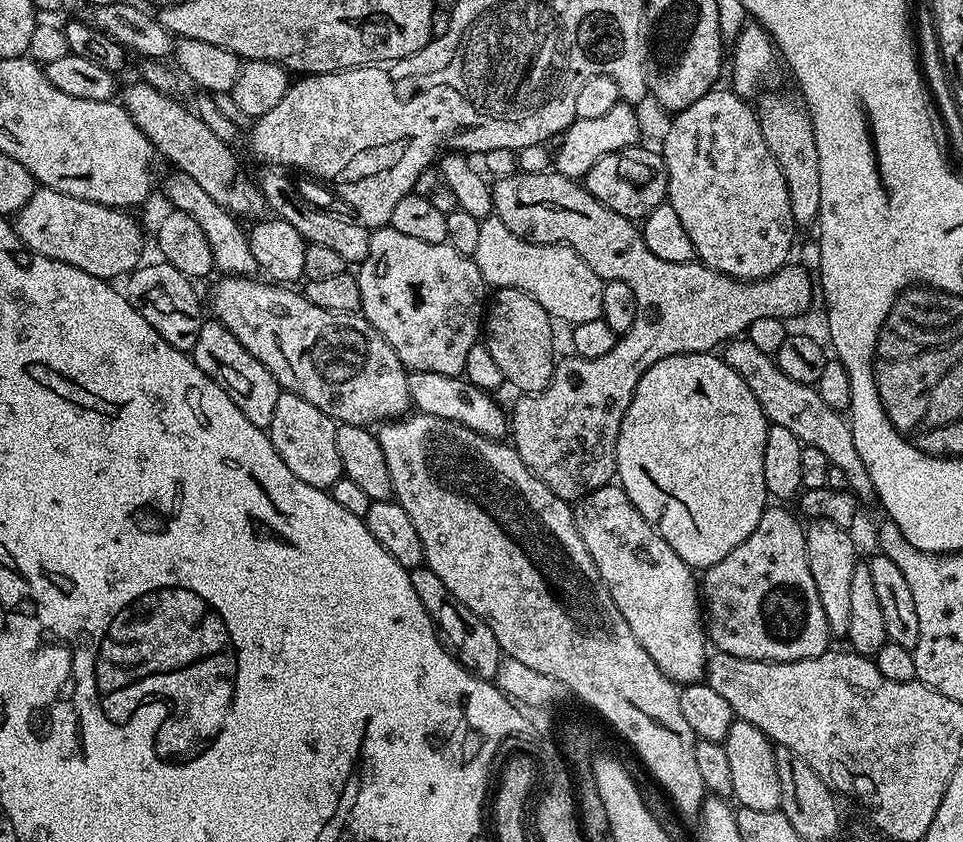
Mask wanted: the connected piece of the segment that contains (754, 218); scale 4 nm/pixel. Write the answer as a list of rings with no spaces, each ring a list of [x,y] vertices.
[[[712,88],[702,94],[698,102],[690,102],[690,106],[671,117],[672,125],[664,136],[662,147],[668,175],[666,202],[678,213],[682,230],[686,230],[699,263],[738,280],[759,280],[789,263],[792,235],[798,232],[798,225],[790,214],[786,178],[782,178],[782,170],[774,154],[770,154],[770,146],[766,146],[766,138],[762,138],[757,109],[753,105],[751,108],[745,97],[724,88]]]

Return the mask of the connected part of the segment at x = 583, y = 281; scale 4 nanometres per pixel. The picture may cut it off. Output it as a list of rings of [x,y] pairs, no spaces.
[[[481,223],[478,250],[474,250],[472,255],[485,285],[493,289],[514,287],[525,291],[548,311],[553,321],[565,320],[568,326],[600,319],[605,281],[594,274],[586,262],[582,262],[573,248],[565,244],[532,244],[507,230],[492,232],[490,225]]]

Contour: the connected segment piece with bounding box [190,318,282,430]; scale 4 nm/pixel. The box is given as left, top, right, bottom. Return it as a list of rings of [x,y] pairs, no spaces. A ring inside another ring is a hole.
[[[215,318],[205,319],[204,325],[198,330],[198,342],[190,355],[198,370],[202,370],[202,374],[222,386],[222,390],[230,394],[234,406],[238,406],[238,410],[242,410],[242,414],[246,414],[246,418],[250,418],[254,426],[268,429],[270,418],[274,418],[274,405],[282,391],[280,384],[274,374],[270,374],[270,370],[266,370],[266,366],[262,366],[262,362],[258,362],[258,358],[254,358],[254,354],[246,350],[246,346],[242,346],[242,342],[238,342],[234,334],[226,330],[226,326],[222,326]]]

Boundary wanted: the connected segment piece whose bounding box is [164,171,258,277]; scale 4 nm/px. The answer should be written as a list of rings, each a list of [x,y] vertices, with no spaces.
[[[173,171],[171,175],[164,180],[164,196],[172,203],[169,205],[175,211],[190,214],[190,218],[194,218],[194,222],[202,226],[202,234],[206,234],[206,242],[210,242],[210,252],[214,254],[215,271],[225,276],[255,277],[258,269],[254,254],[250,254],[248,232],[240,229],[241,221],[218,206],[218,202],[214,202],[214,198],[210,198],[210,194],[206,194],[206,190],[202,190],[202,186],[198,186],[198,182],[190,178],[190,174]]]

